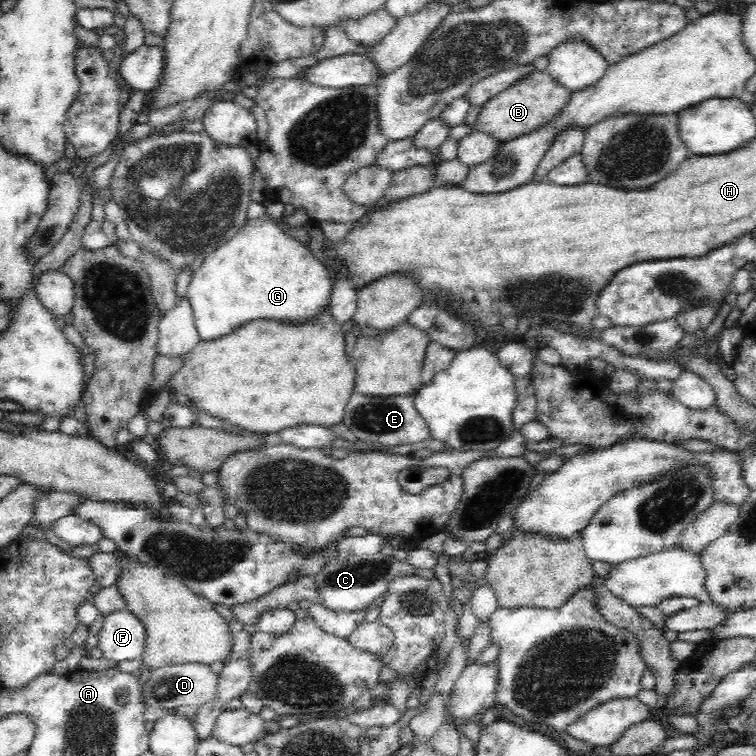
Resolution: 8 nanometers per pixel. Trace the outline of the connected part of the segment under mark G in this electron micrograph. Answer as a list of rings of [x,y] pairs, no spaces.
[[[258,218],[258,220],[252,220],[252,222],[245,222],[228,241],[224,241],[217,246],[211,253],[205,257],[204,262],[197,268],[196,272],[192,275],[187,289],[187,300],[191,304],[193,310],[194,325],[199,333],[200,341],[212,341],[227,336],[234,332],[234,330],[240,329],[244,324],[253,322],[254,320],[270,320],[270,321],[284,321],[284,322],[304,322],[308,320],[308,317],[313,317],[316,313],[320,313],[322,309],[325,309],[331,301],[331,290],[333,289],[332,280],[328,269],[324,267],[321,261],[318,261],[312,255],[312,252],[308,248],[304,248],[302,243],[298,244],[290,234],[282,232],[280,226],[276,226],[274,222],[270,222],[268,218]]]

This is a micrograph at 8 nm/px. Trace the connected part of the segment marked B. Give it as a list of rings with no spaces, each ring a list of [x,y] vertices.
[[[534,70],[526,75],[520,82],[514,83],[485,102],[479,112],[474,130],[489,134],[500,141],[511,141],[519,136],[530,134],[539,130],[540,127],[548,127],[559,118],[568,99],[571,98],[571,91],[558,84],[547,70]]]

